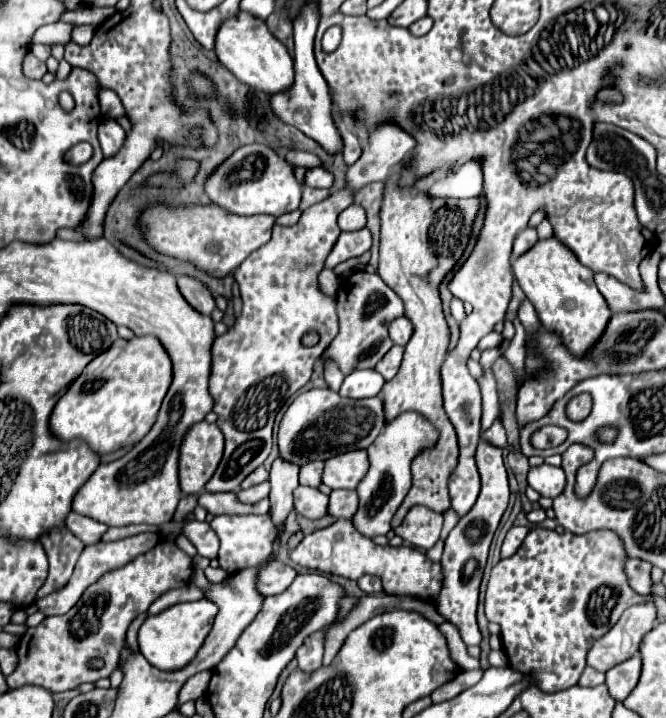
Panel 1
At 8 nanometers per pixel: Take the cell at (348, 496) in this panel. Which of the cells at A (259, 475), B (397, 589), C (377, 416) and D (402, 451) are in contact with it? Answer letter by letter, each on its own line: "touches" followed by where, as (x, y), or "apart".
A: apart
B: touches (344, 519)
C: apart
D: touches (358, 504)

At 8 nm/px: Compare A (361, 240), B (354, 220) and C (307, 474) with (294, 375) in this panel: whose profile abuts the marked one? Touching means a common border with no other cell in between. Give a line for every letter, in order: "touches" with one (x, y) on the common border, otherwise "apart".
A: touches (332, 248)
B: touches (338, 216)
C: apart

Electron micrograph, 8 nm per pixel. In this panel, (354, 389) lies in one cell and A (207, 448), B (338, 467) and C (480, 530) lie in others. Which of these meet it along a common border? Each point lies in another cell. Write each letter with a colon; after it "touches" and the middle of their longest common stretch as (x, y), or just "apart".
A: apart
B: apart
C: apart

